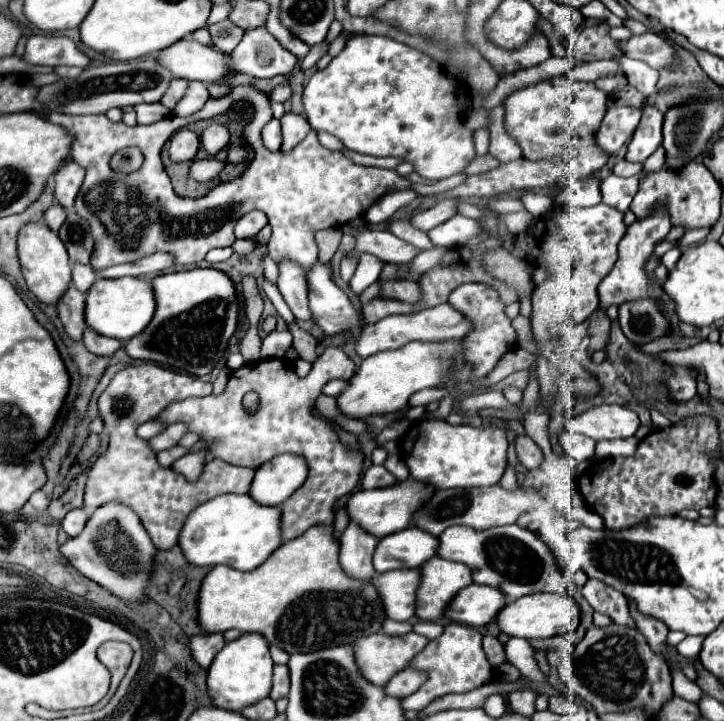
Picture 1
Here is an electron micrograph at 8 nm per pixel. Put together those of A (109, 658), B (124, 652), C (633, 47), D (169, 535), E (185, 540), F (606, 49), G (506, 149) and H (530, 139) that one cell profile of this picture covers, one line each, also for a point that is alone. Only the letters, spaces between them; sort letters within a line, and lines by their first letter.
A B
C
D
E
F
G
H

